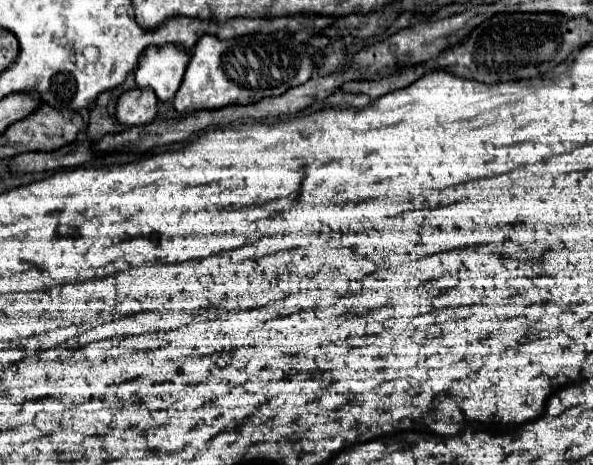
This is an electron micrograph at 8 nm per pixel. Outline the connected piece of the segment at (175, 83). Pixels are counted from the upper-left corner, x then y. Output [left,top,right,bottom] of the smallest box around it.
[135,44,189,102]

